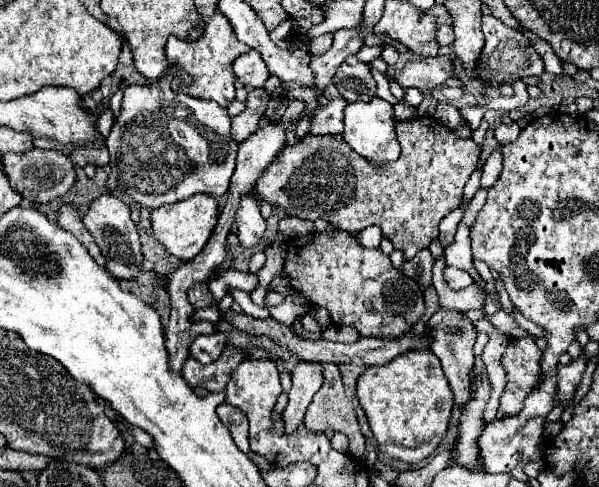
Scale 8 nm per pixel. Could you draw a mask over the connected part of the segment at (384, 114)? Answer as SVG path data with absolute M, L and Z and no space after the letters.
M373 98L371 102L349 102L345 106L345 142L363 158L367 158L371 164L383 166L389 162L395 162L401 154L401 146L395 134L395 116L393 106L381 98Z

